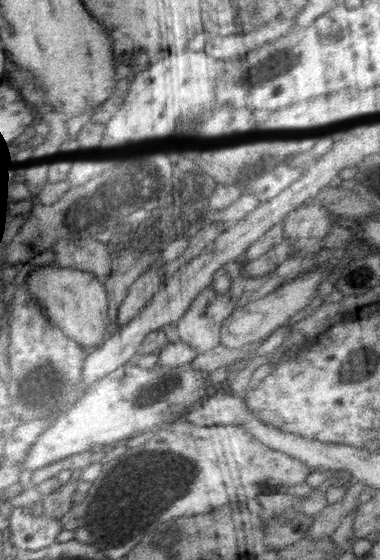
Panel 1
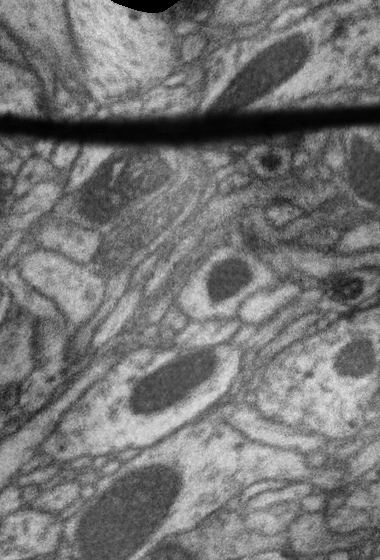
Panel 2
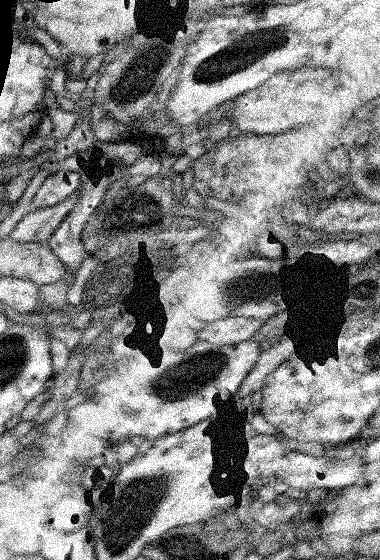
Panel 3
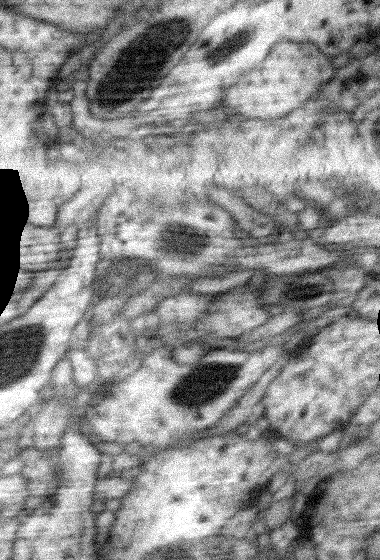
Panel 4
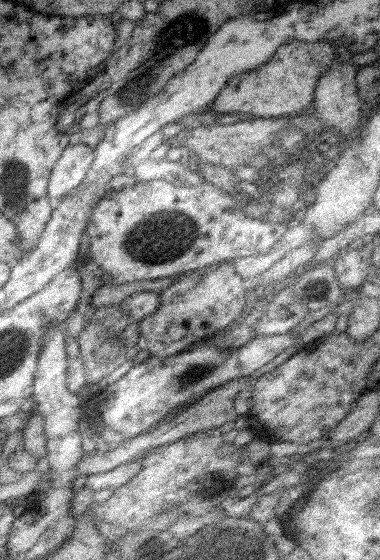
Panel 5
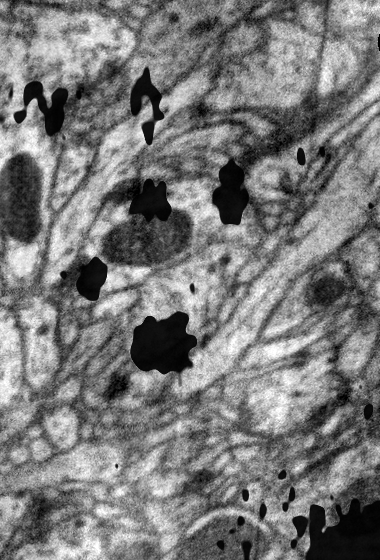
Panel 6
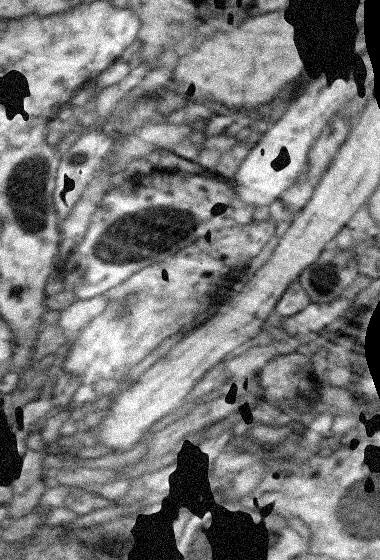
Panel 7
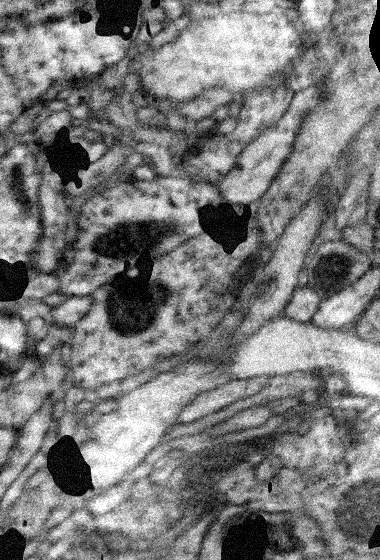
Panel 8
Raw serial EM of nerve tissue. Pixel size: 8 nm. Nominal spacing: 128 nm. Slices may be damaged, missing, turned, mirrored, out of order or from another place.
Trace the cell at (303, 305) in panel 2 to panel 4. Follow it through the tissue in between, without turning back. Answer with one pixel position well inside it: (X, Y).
(349, 281)

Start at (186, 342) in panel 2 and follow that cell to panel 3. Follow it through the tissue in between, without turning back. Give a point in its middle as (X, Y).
(234, 330)

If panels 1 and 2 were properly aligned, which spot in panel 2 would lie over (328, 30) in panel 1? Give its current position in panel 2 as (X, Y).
(319, 31)

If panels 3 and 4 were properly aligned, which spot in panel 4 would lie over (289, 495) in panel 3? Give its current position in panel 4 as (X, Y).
(292, 501)

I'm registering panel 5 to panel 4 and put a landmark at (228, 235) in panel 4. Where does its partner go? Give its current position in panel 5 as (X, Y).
(209, 223)

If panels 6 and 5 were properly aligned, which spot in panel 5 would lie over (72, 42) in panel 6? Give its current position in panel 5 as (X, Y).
(67, 44)

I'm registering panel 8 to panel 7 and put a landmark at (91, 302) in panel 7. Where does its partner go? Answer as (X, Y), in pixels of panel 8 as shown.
(100, 296)

